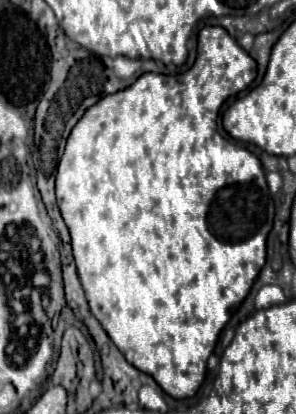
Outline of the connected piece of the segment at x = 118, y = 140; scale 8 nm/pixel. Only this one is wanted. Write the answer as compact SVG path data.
M204 26L198 34L198 56L190 70L178 76L144 72L132 86L100 98L94 106L90 106L84 112L84 116L72 128L64 154L58 162L56 200L72 236L74 262L78 266L78 276L86 292L90 310L98 318L106 334L112 338L112 342L118 346L118 350L126 356L126 360L138 370L154 376L162 390L172 398L190 398L197 393L206 377L208 358L216 346L224 324L228 322L232 310L236 310L250 292L266 260L266 236L272 228L274 218L274 202L268 192L266 174L262 170L260 160L252 152L222 138L216 132L216 118L224 100L232 94L246 90L254 78L254 58L250 58L250 54L242 50L238 42L232 36L228 36L228 32L222 26Z

